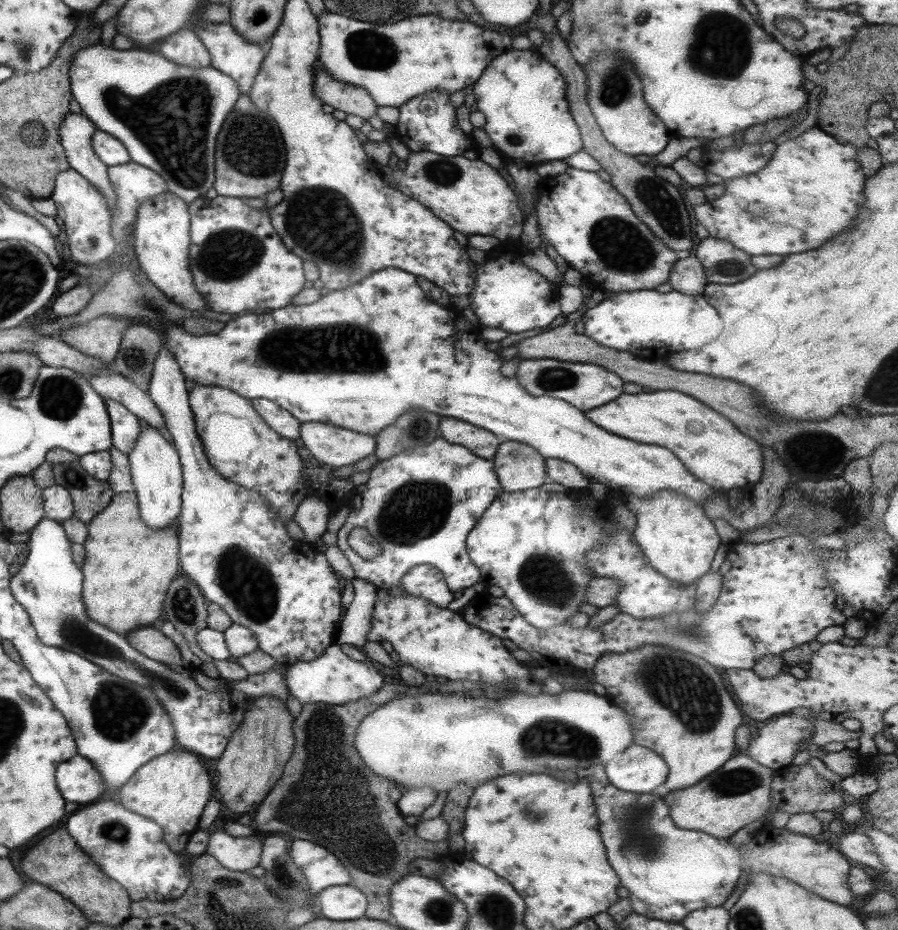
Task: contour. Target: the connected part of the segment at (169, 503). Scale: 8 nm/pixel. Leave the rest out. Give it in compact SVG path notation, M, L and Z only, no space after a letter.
M141 428L132 452L128 454L131 477L139 500L141 519L150 527L175 527L181 511L183 468L175 446L162 436L157 428Z

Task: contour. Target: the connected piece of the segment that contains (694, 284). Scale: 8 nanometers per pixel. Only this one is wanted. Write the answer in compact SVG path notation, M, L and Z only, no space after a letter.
M696 255L676 260L672 265L668 281L674 290L688 296L704 295L708 282L703 264Z

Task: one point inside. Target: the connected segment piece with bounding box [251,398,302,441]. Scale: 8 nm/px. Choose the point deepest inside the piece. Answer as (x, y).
(283, 422)

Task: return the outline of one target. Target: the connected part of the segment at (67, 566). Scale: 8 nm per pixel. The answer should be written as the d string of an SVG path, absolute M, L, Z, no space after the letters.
M44 517L30 531L28 554L21 569L15 575L12 575L11 588L16 600L29 613L33 627L37 631L37 637L42 641L42 644L78 653L78 656L86 657L86 660L105 668L109 673L154 691L172 719L176 731L176 742L180 746L184 746L186 750L192 750L192 752L202 754L206 758L218 758L224 752L229 738L239 727L246 709L253 703L255 697L246 696L239 690L229 690L226 694L224 693L225 690L206 692L192 677L186 674L178 674L170 670L166 664L144 656L130 646L124 635L108 630L106 626L90 620L88 614L86 614L84 602L82 602L83 578L81 567L74 562L71 542L66 536L64 527L58 521Z

